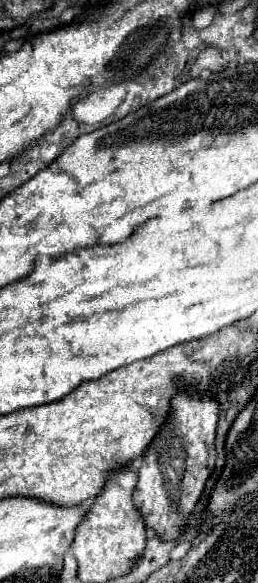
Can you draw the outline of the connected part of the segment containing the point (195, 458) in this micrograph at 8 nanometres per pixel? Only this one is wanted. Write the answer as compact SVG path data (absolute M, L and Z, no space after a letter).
M175 395L167 423L143 455L133 505L145 521L145 527L151 529L161 541L177 541L185 533L185 521L195 511L205 491L205 483L215 471L217 409L217 401L205 395Z

